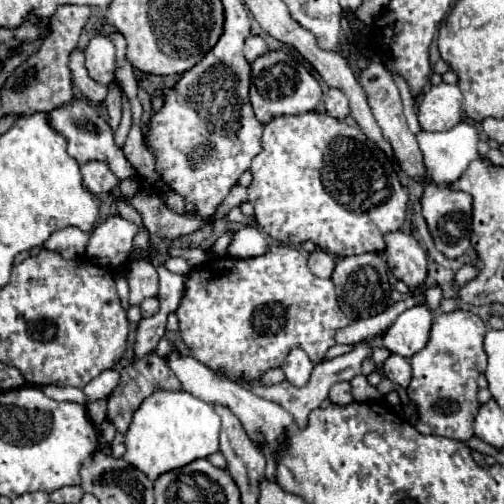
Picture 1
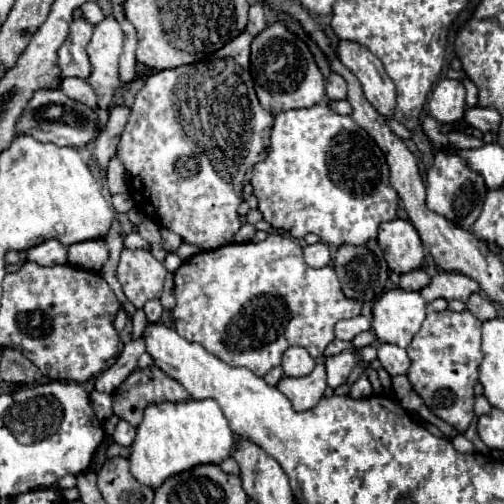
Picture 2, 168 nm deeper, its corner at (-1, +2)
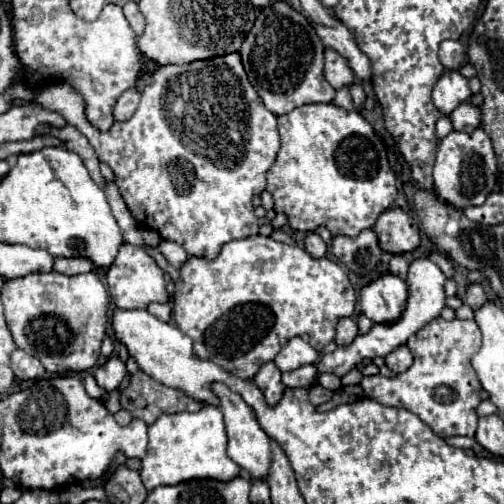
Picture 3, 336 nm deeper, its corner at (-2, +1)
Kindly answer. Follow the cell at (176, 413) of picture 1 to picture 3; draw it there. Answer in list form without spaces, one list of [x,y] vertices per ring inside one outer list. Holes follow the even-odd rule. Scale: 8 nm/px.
[[[202,406],[198,412],[162,414],[148,426],[148,452],[140,468],[146,490],[154,490],[162,484],[180,484],[190,478],[214,478],[222,482],[236,478],[240,466],[228,458],[226,444],[224,418],[216,406]]]

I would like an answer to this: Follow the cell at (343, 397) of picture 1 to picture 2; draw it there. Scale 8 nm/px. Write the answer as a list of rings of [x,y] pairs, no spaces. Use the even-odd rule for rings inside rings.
[[[343,349],[341,353],[327,357],[325,359],[325,369],[327,369],[327,385],[329,387],[339,387],[347,381],[347,375],[351,373],[351,369],[359,363],[357,357],[357,349]]]

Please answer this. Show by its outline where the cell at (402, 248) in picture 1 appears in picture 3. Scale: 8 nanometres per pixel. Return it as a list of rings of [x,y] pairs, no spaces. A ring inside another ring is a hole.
[[[390,208],[380,214],[374,232],[378,234],[380,248],[390,254],[406,254],[420,246],[418,222],[400,208]]]

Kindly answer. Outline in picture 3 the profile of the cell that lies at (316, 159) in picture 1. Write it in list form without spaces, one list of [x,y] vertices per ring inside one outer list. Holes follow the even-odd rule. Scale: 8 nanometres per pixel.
[[[334,104],[300,106],[290,114],[278,116],[278,134],[282,138],[282,148],[268,170],[266,190],[274,196],[274,212],[286,214],[292,230],[314,232],[326,226],[332,236],[358,236],[362,230],[374,228],[378,216],[392,208],[398,196],[396,176],[390,170],[386,146],[360,112],[348,112]]]

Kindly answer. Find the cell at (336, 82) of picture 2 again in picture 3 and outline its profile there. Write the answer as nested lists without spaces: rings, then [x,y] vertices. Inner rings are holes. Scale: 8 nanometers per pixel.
[[[326,50],[324,76],[326,76],[326,80],[330,82],[330,86],[334,90],[340,90],[342,86],[352,86],[354,84],[352,70],[344,62],[344,58],[340,58],[340,54],[336,54],[334,50]]]

